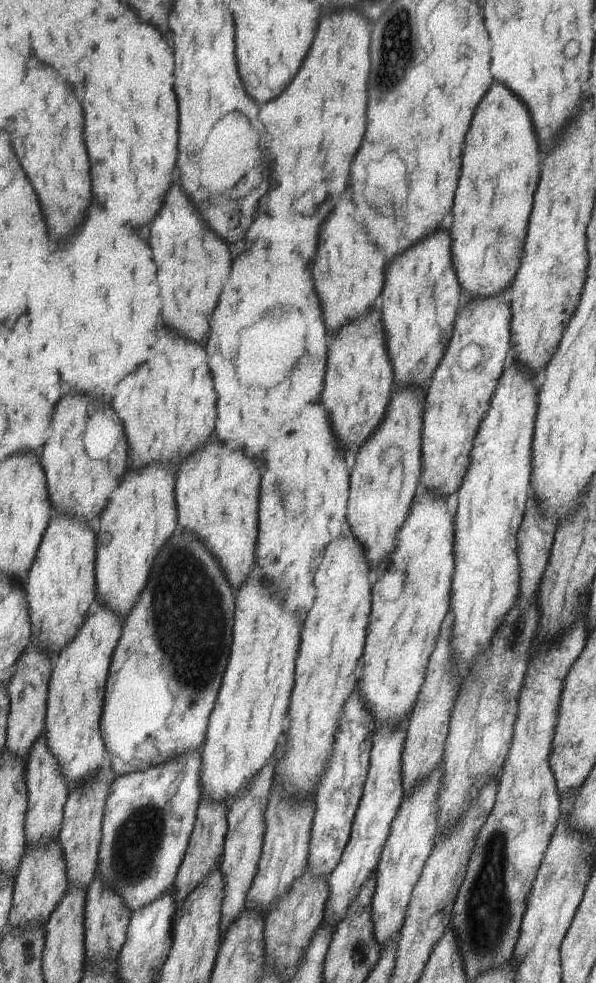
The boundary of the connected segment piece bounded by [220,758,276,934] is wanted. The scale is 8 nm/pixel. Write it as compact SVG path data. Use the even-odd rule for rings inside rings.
M276 758L255 778L249 790L241 794L232 805L228 814L228 836L225 840L224 856L220 861L221 874L225 878L225 898L223 910L221 910L221 932L227 934L227 930L235 924L237 918L244 913L248 892L256 880L260 868L262 850L264 849L264 838L266 827L266 812L269 806L274 779L276 778Z

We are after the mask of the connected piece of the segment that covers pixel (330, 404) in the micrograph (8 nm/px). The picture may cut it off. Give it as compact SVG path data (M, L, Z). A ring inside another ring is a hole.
M371 310L365 318L356 318L329 341L329 374L325 382L323 402L331 410L333 428L343 446L361 446L367 438L377 434L392 404L395 374L387 350L382 314ZM363 330L363 332L361 332ZM361 340L361 342L359 342Z

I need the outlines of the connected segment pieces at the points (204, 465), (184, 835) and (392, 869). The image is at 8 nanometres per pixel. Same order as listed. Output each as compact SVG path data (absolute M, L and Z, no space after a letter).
M209 442L205 450L199 450L189 458L189 462L183 462L179 468L179 480L177 480L177 520L181 528L185 526L187 532L195 534L205 546L209 547L211 554L217 558L217 562L225 568L227 578L235 590L235 594L249 582L247 576L255 570L255 550L257 550L257 534L259 534L259 494L261 494L261 472L253 458L249 458L241 450L233 450L223 442Z
M202 748L145 772L117 776L112 784L105 806L97 873L105 886L121 894L131 912L157 902L176 884L203 796L201 758Z
M442 766L433 770L409 798L404 798L400 813L392 824L392 833L385 845L380 864L377 866L377 890L373 896L373 934L381 946L381 952L389 942L397 942L404 929L413 891L421 880L428 858L432 856L439 835L440 790L445 771Z

